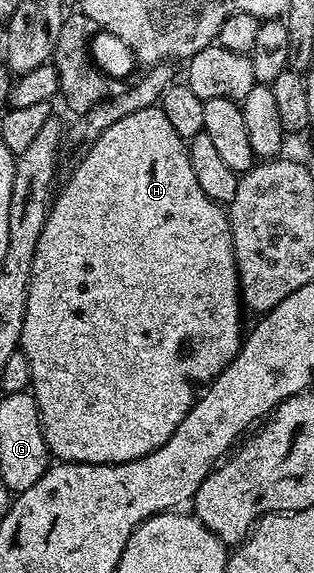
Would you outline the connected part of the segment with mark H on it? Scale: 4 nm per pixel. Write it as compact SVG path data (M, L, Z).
M162 108L138 109L121 119L117 119L117 123L113 123L113 127L109 127L98 139L90 142L89 148L86 150L88 153L80 159L79 166L72 171L71 178L67 181L67 186L63 190L60 188L57 196L52 200L51 212L48 213L47 222L41 231L41 239L37 239L37 255L33 255L33 271L29 279L29 299L25 303L25 323L21 323L19 347L25 355L25 359L29 361L29 367L31 368L31 387L29 392L35 398L39 408L39 418L41 419L41 427L45 435L45 443L50 456L58 459L60 462L72 465L121 465L126 461L137 461L142 457L148 457L150 453L157 451L171 438L173 431L177 431L177 427L185 419L187 412L195 406L197 400L195 388L198 385L200 387L210 385L218 377L219 372L239 354L239 347L245 340L245 325L243 329L243 321L239 318L241 294L239 292L239 272L235 266L235 253L233 251L233 241L231 240L231 218L224 206L219 205L213 199L209 199L209 195L205 195L205 191L201 191L201 186L198 185L197 179L193 175L193 163L189 163L187 147L188 142L184 138L179 137L177 131L173 131L173 126L169 124L169 119L165 119Z

